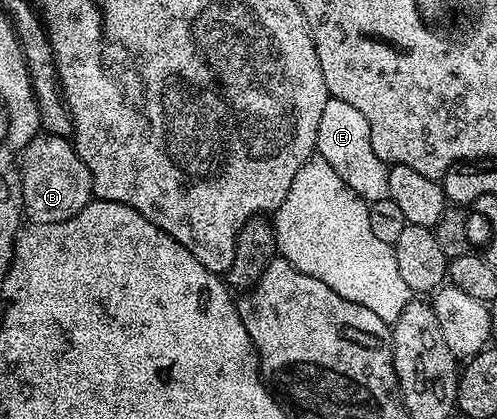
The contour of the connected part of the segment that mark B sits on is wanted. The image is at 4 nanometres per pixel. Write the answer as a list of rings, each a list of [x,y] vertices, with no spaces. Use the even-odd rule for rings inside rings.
[[[39,133],[20,152],[20,158],[23,213],[31,223],[62,223],[82,211],[93,199],[94,178],[69,139]]]

